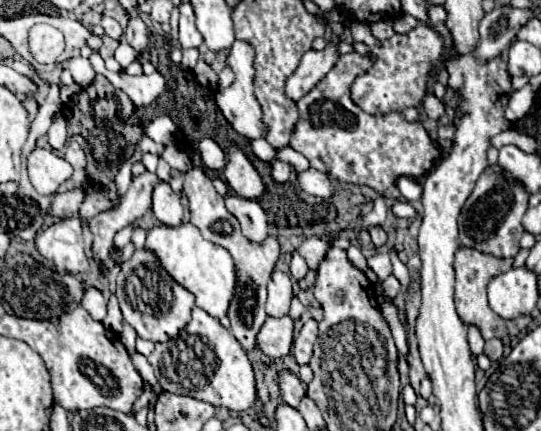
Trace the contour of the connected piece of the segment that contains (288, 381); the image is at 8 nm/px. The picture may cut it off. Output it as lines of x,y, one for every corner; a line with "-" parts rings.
279,370
275,380
279,384
279,392
281,392
283,400
289,406
297,408
297,402
301,400
301,394
305,394
305,384
291,370

